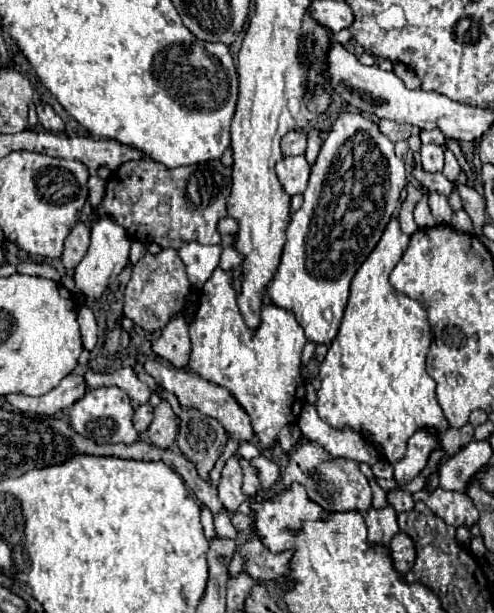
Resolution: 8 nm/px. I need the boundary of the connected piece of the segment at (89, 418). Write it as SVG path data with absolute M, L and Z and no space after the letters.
M119 387L89 389L85 397L79 399L69 409L69 423L79 435L95 439L99 445L105 445L105 443L133 445L139 439L139 433L133 427L133 407L127 401L127 393L123 393Z

